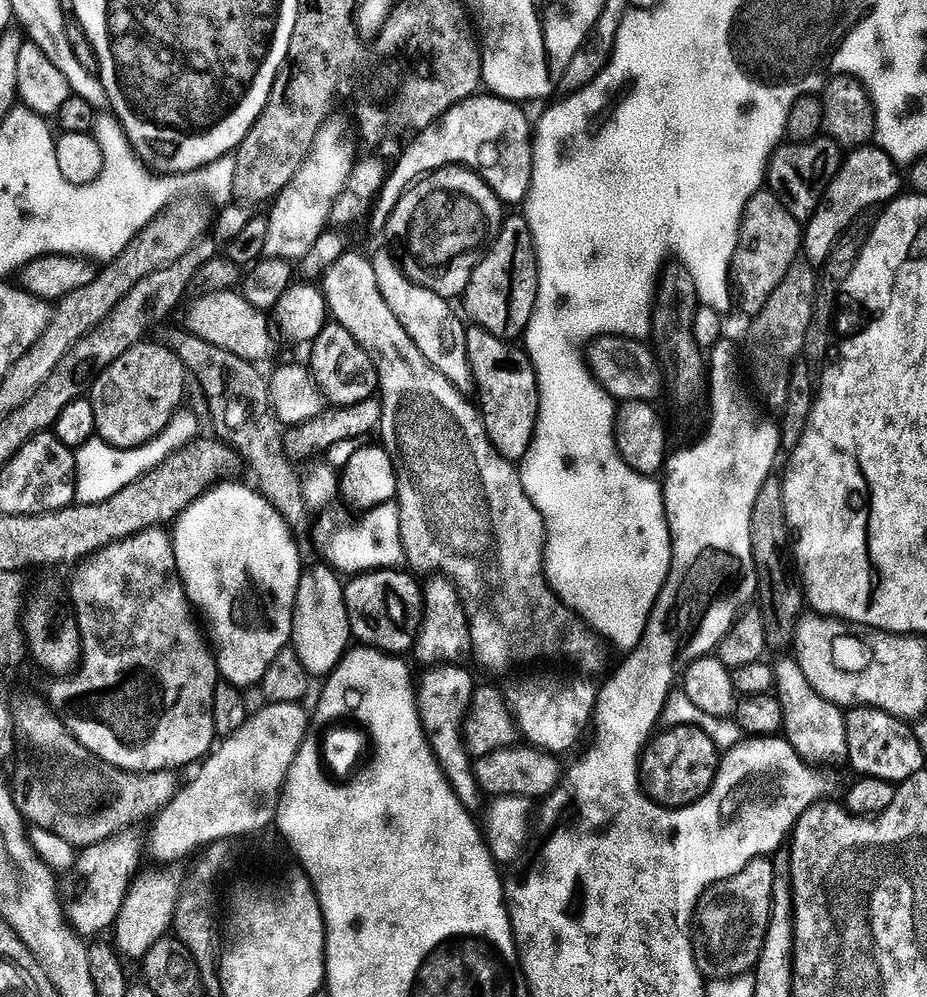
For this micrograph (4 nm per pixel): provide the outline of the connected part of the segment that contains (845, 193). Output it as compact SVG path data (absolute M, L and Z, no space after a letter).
M879 146L851 149L843 157L838 174L830 182L827 192L812 217L803 225L804 243L802 252L813 265L820 263L836 248L844 231L863 214L867 208L879 209L901 195L902 172L895 160Z

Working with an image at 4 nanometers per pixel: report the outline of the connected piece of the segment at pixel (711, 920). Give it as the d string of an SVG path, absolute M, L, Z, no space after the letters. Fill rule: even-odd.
M768 858L754 860L741 873L703 889L695 911L694 941L696 963L705 977L728 980L755 969L770 926L773 894L774 863Z

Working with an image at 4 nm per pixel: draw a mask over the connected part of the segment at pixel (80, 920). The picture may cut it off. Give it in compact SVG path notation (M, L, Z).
M125 833L112 835L105 842L83 848L77 853L76 870L84 878L86 886L78 898L71 905L67 905L66 917L72 929L83 938L91 938L90 936L96 936L104 931L107 933L116 923L116 918L119 916L122 904L136 876L136 871L134 872L132 868L132 859L136 856L136 846L128 838L130 837Z

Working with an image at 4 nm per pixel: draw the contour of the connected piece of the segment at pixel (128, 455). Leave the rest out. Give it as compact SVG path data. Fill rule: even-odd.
M181 410L172 417L161 436L156 436L148 444L137 448L115 448L105 440L93 438L87 440L80 448L75 449L76 454L76 499L75 503L91 506L101 504L114 494L126 490L134 482L138 482L147 472L153 472L160 464L166 462L173 452L180 451L185 445L197 439L200 424L196 416L187 410Z

